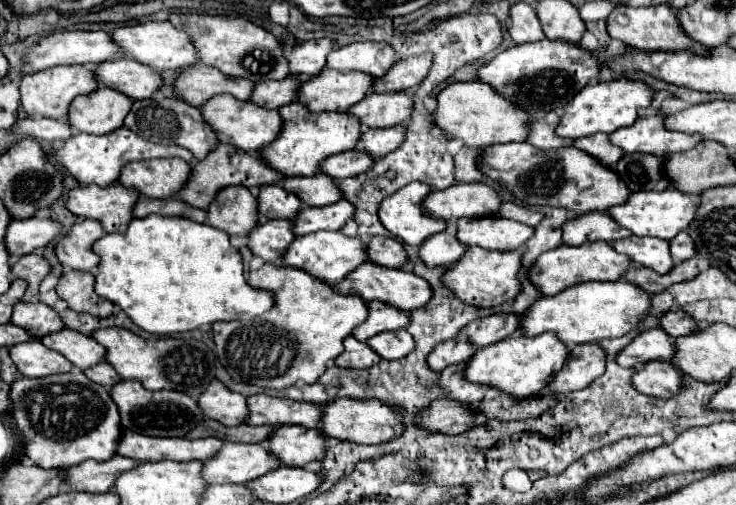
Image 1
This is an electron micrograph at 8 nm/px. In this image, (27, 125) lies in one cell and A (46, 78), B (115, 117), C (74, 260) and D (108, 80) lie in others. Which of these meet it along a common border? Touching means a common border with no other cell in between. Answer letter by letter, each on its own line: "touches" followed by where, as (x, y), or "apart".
A: touches (46, 117)
B: touches (70, 126)
C: apart
D: apart

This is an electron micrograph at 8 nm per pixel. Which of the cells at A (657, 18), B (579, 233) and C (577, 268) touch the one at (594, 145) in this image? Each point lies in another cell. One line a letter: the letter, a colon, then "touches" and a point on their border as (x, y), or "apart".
A: apart
B: apart
C: apart

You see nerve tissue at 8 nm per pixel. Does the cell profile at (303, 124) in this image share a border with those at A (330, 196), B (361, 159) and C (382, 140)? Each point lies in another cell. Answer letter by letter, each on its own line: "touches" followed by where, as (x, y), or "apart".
A: touches (304, 175)
B: touches (336, 154)
C: touches (361, 136)

